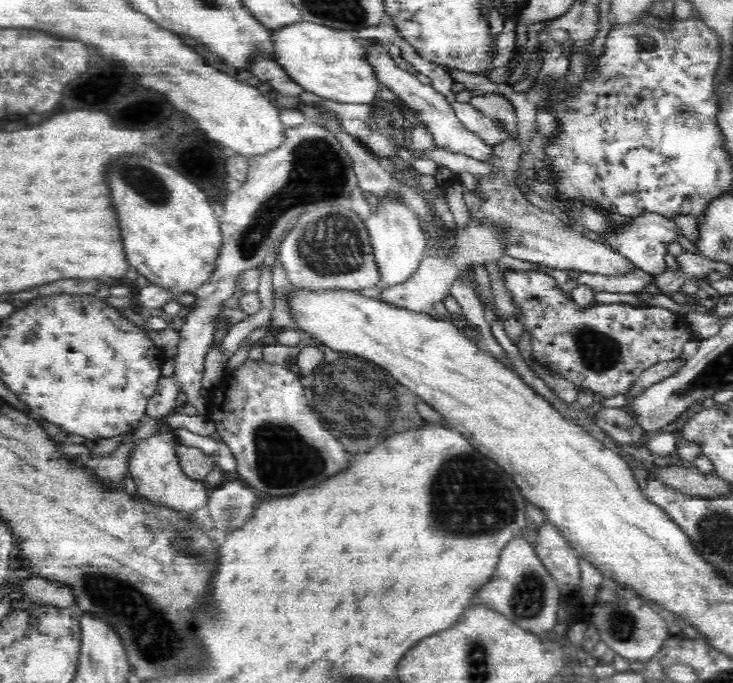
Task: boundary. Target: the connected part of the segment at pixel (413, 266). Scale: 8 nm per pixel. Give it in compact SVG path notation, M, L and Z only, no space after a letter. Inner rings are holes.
M386 198L382 206L376 210L376 214L370 220L364 221L374 249L373 254L379 265L381 280L389 286L406 282L418 270L418 264L430 252L429 242L420 229L420 221L415 217L410 205L406 202L398 204L396 200Z

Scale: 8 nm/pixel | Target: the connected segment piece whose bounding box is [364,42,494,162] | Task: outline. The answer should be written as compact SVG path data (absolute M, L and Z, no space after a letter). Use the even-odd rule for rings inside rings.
M376 42L374 45L374 47L369 49L364 46L364 56L366 61L374 67L374 75L378 77L380 85L382 85L382 88L386 87L392 90L396 98L402 99L407 108L412 108L412 112L415 111L417 120L424 122L427 130L431 132L436 148L445 148L450 150L450 152L465 154L484 162L488 162L492 158L494 147L484 142L482 137L478 136L478 133L474 133L464 127L456 116L455 110L452 109L452 106L442 93L437 92L432 85L418 81L412 73L398 67L394 60L390 58L388 47L385 44Z

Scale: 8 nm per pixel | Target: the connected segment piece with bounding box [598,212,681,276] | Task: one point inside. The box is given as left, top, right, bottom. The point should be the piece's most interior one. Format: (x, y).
(644, 240)

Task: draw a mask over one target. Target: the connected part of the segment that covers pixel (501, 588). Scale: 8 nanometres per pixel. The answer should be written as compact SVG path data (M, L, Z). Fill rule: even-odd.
M521 536L514 538L504 548L495 569L496 578L484 584L484 590L476 594L475 604L497 610L533 636L548 634L558 622L561 590L537 556L534 546Z

